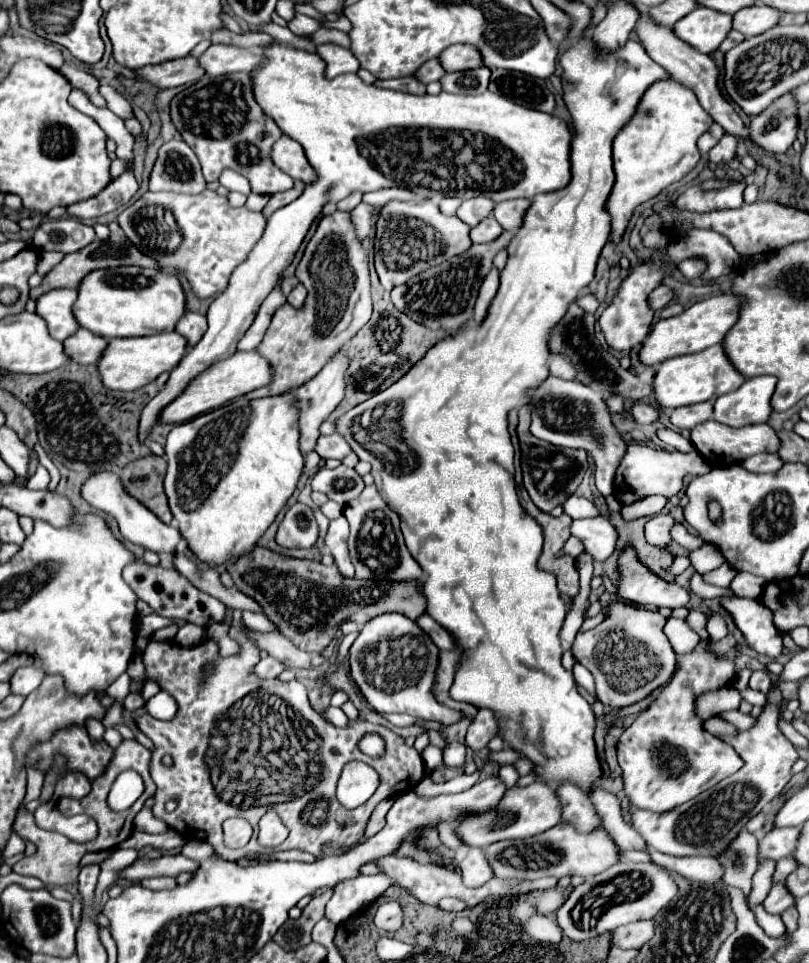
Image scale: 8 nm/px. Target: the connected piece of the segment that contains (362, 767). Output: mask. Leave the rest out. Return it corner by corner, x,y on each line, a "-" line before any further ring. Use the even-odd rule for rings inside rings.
351,761
343,767
337,785
337,799
343,807
359,807
365,803
377,789
379,777
377,773
361,761

